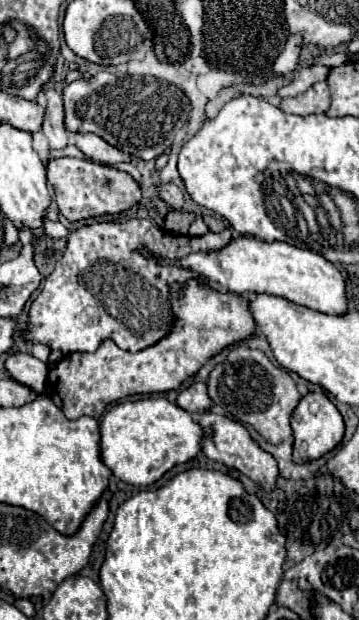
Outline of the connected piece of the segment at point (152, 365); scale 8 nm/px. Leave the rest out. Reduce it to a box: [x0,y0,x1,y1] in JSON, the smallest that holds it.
[45,278,255,420]

